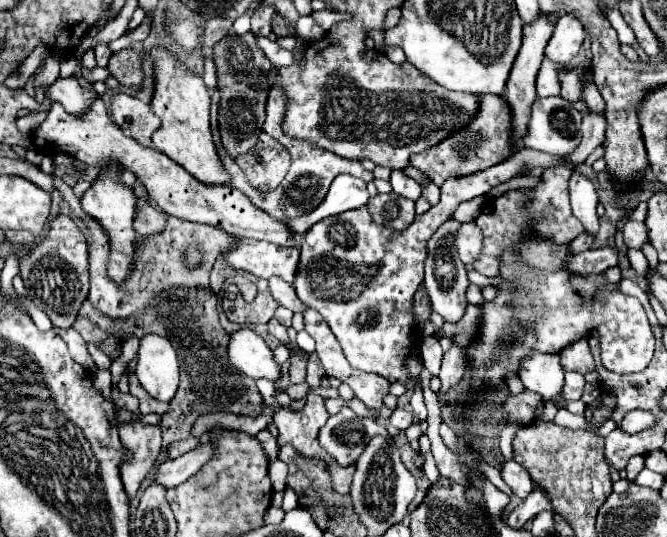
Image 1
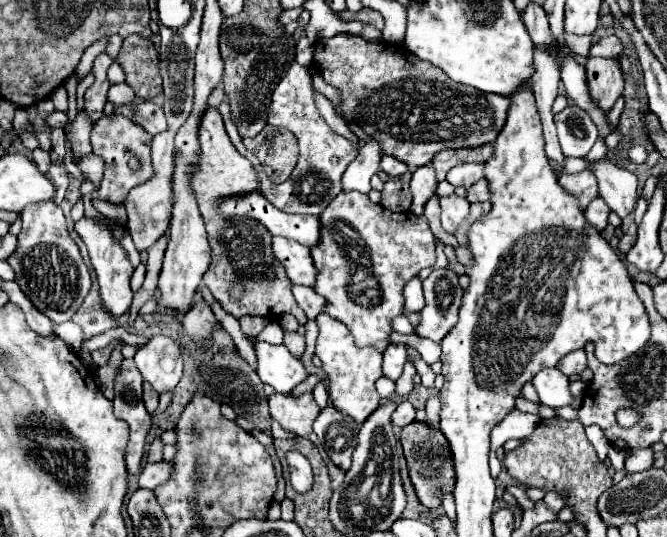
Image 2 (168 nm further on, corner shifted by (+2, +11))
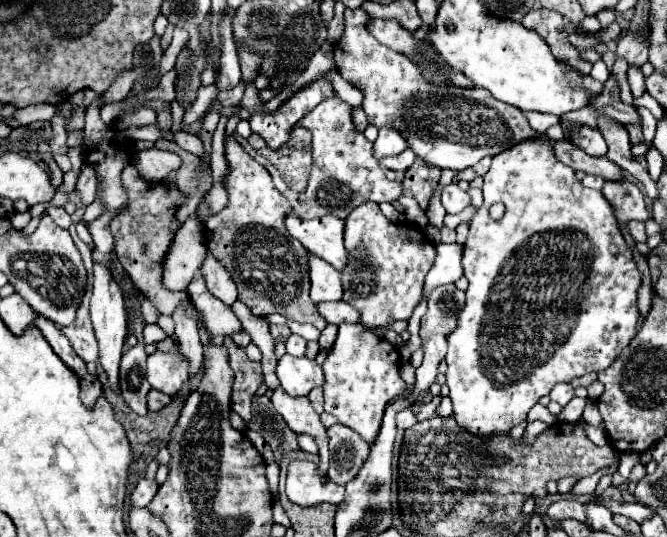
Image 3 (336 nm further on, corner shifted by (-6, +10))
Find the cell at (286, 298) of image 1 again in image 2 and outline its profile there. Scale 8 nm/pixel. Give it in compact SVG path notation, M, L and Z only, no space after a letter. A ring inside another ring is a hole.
M294 285L294 287L292 287L292 293L294 293L296 303L304 309L304 313L306 313L308 319L316 319L316 317L324 311L326 301L324 301L324 297L320 297L314 289L302 287L302 285Z

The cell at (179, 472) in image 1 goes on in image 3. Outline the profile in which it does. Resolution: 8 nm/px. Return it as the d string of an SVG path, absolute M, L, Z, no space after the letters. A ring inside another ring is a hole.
M142 478L140 482L138 482L138 486L134 488L134 492L132 492L132 506L148 506L150 502L152 502L152 498L154 498L154 494L156 494L156 490L158 490L158 482L156 480L148 480L148 478Z

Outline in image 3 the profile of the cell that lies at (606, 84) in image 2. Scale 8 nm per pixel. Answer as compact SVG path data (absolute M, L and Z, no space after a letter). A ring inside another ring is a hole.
M628 32L618 40L616 56L622 56L628 62L628 66L640 68L644 62L648 62L648 40Z

